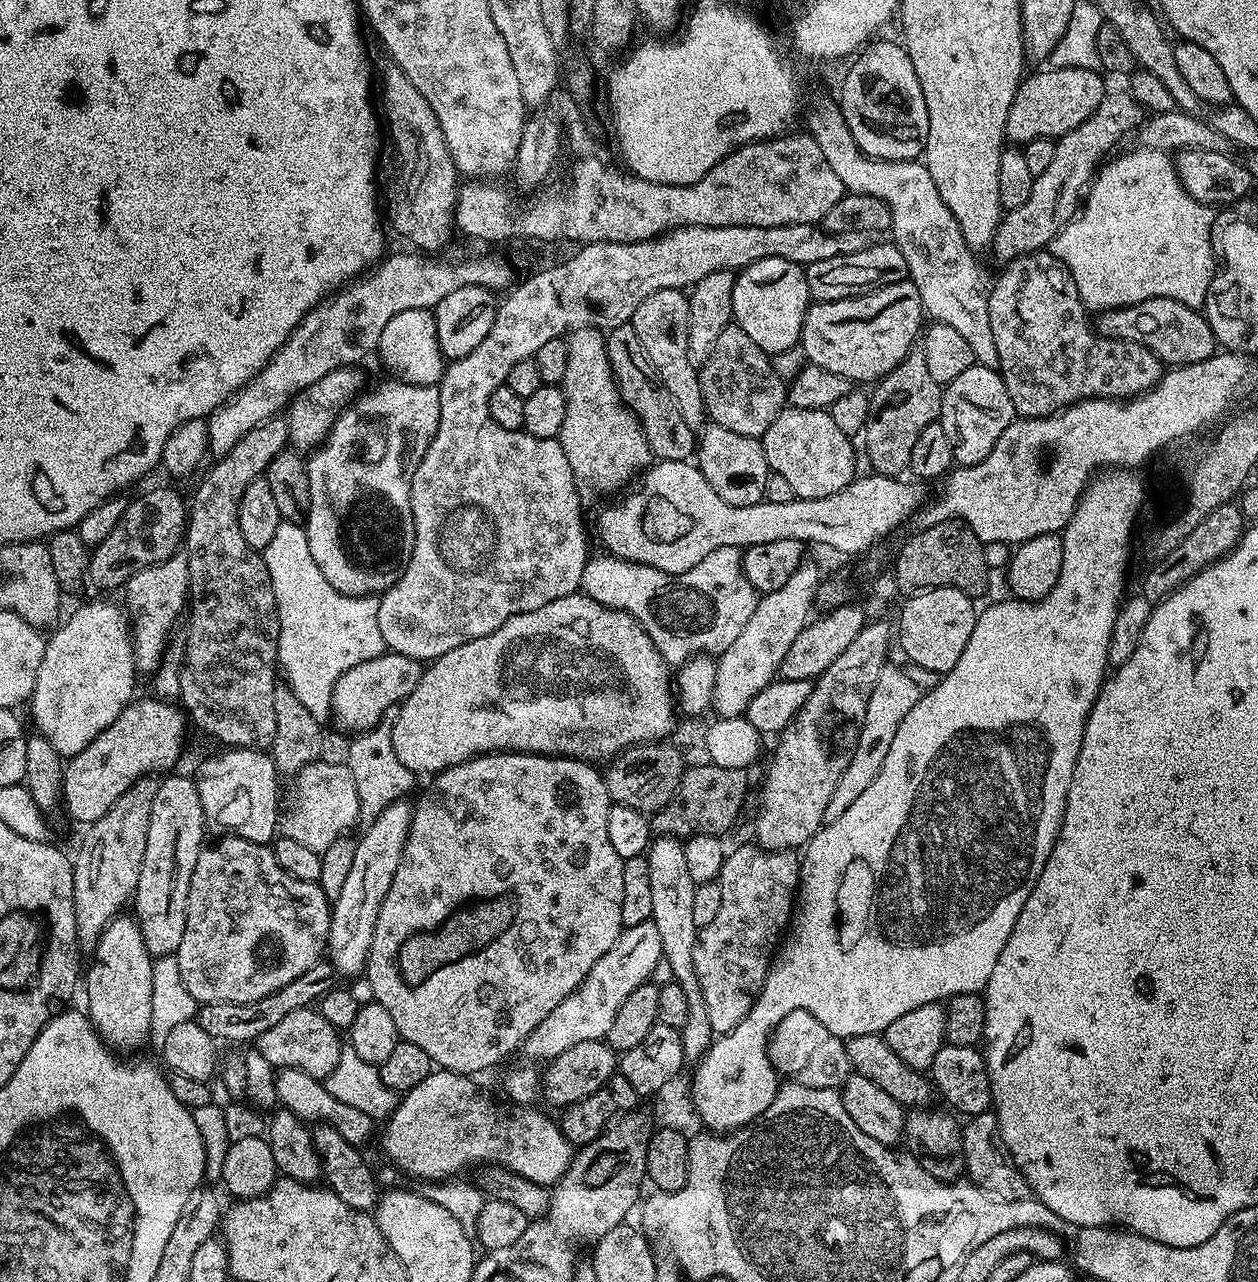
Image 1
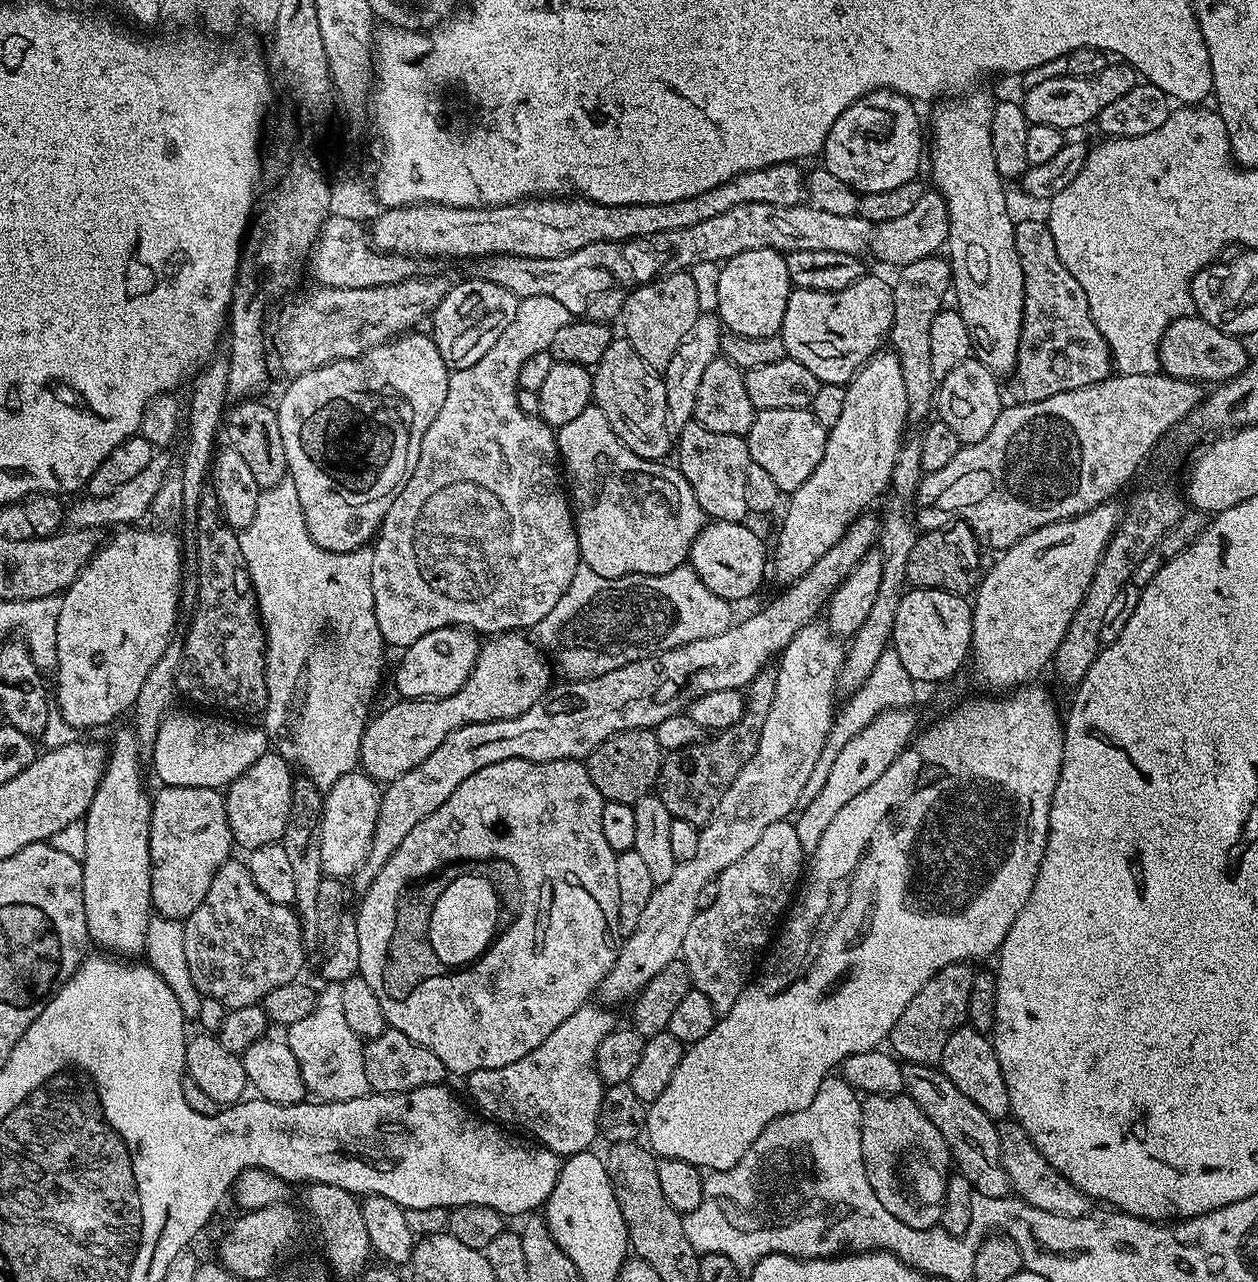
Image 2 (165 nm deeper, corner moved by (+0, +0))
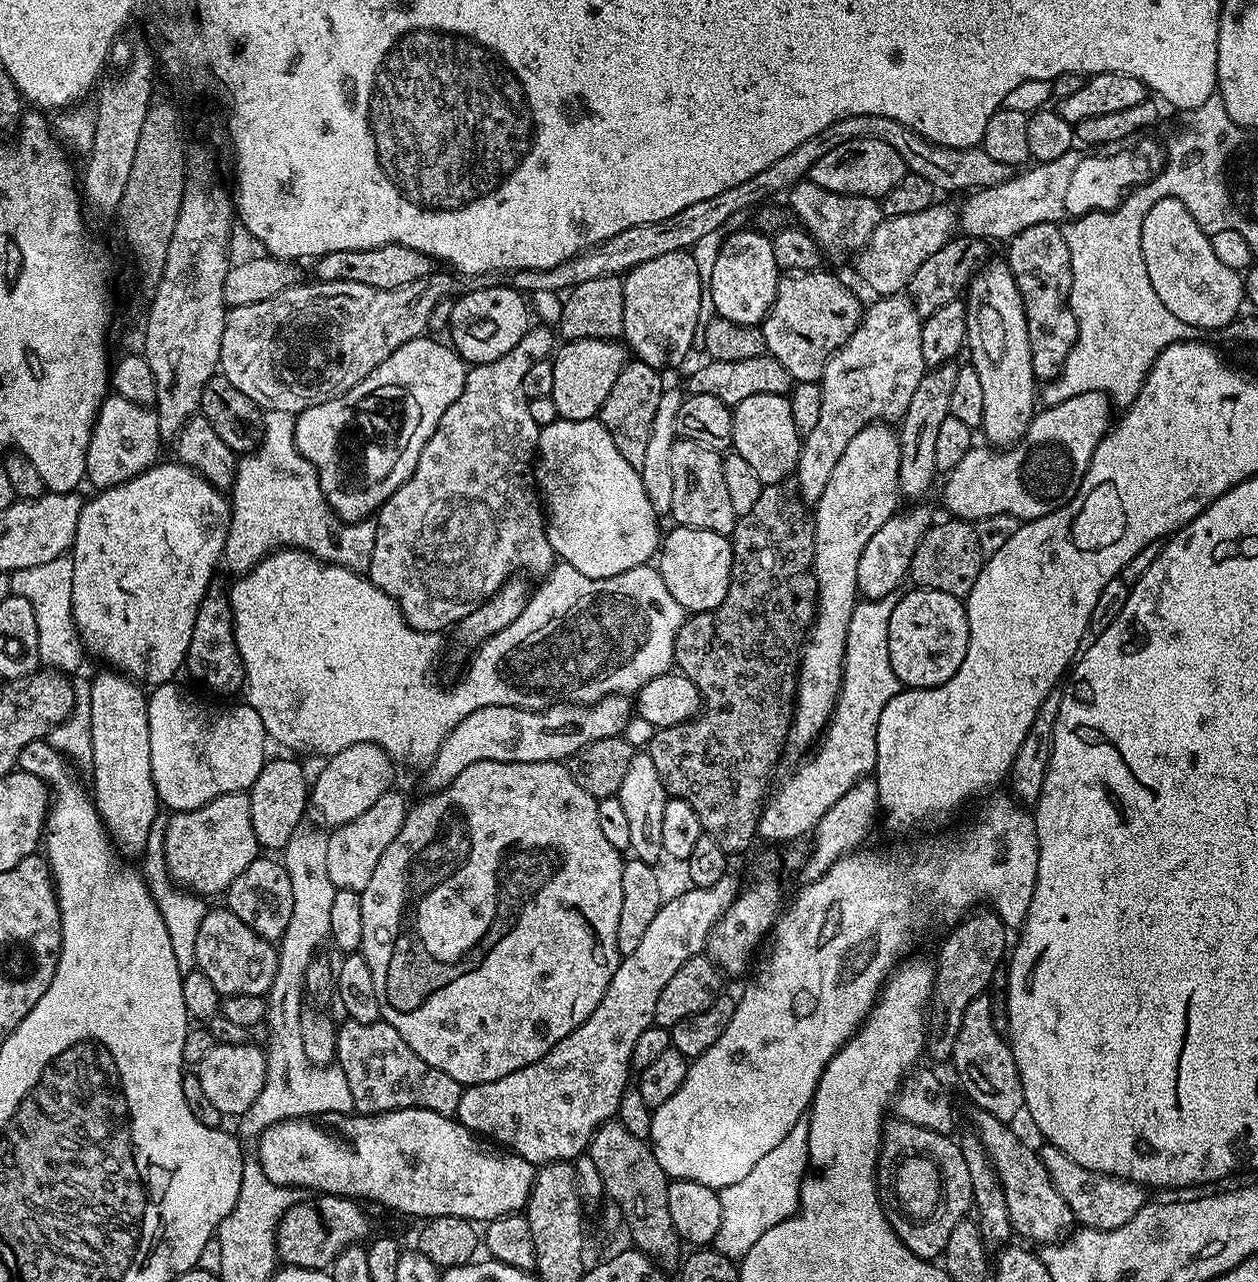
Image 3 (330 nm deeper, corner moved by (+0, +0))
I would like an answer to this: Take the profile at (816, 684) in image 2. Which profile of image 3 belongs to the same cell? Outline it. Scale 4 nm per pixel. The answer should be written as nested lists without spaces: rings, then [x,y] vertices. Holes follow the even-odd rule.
[[[873,422],[842,450],[822,498],[814,506],[814,566],[816,572],[816,617],[802,645],[800,667],[796,673],[796,702],[792,722],[788,726],[787,747],[811,749],[823,737],[836,700],[840,697],[840,683],[844,677],[846,630],[850,630],[850,614],[858,603],[858,558],[866,550],[866,542],[882,522],[895,516],[896,503],[902,500],[898,486],[900,437],[888,422]]]

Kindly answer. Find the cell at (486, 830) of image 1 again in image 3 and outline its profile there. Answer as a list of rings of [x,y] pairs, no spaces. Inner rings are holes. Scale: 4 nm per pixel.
[[[558,760],[546,762],[474,762],[474,766],[466,766],[454,782],[450,782],[445,788],[428,794],[425,800],[413,803],[408,809],[406,818],[402,822],[402,830],[398,830],[398,838],[386,846],[382,858],[378,858],[378,866],[374,866],[374,874],[370,874],[370,882],[360,892],[362,902],[362,942],[360,948],[363,951],[366,962],[370,966],[370,975],[374,977],[374,991],[378,994],[378,1006],[380,1015],[385,1024],[394,1026],[398,1034],[402,1034],[402,1042],[422,1058],[422,1062],[430,1062],[434,1070],[442,1070],[442,1074],[450,1074],[462,1086],[481,1084],[482,1082],[494,1082],[498,1078],[506,1078],[506,1074],[514,1074],[514,1070],[522,1070],[522,1066],[530,1066],[538,1062],[538,1058],[545,1056],[566,1034],[573,1032],[582,1022],[594,1014],[594,1010],[602,1002],[602,994],[606,994],[606,986],[610,986],[610,978],[614,978],[614,970],[618,970],[621,962],[621,954],[618,950],[618,914],[622,914],[622,870],[624,869],[625,857],[602,834],[602,826],[598,823],[598,806],[596,797],[586,794],[578,782],[574,782],[572,772],[567,763]]]

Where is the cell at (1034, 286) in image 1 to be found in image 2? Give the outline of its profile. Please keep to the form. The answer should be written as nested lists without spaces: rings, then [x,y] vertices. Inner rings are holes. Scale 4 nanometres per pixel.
[[[1017,219],[1015,226],[1014,246],[1022,262],[1024,279],[1024,321],[1018,344],[1016,369],[1010,373],[1013,396],[1011,399],[1021,404],[1033,404],[1042,402],[1042,398],[1054,398],[1054,394],[1102,382],[1107,376],[1113,375],[1114,365],[1111,346],[1106,342],[1106,338],[1102,338],[1098,326],[1094,326],[1094,318],[1086,302],[1086,290],[1078,286],[1078,278],[1074,278],[1074,274],[1066,270],[1062,258],[1058,258],[1058,246],[1054,246],[1054,234],[1050,234],[1047,223],[1043,219]]]

